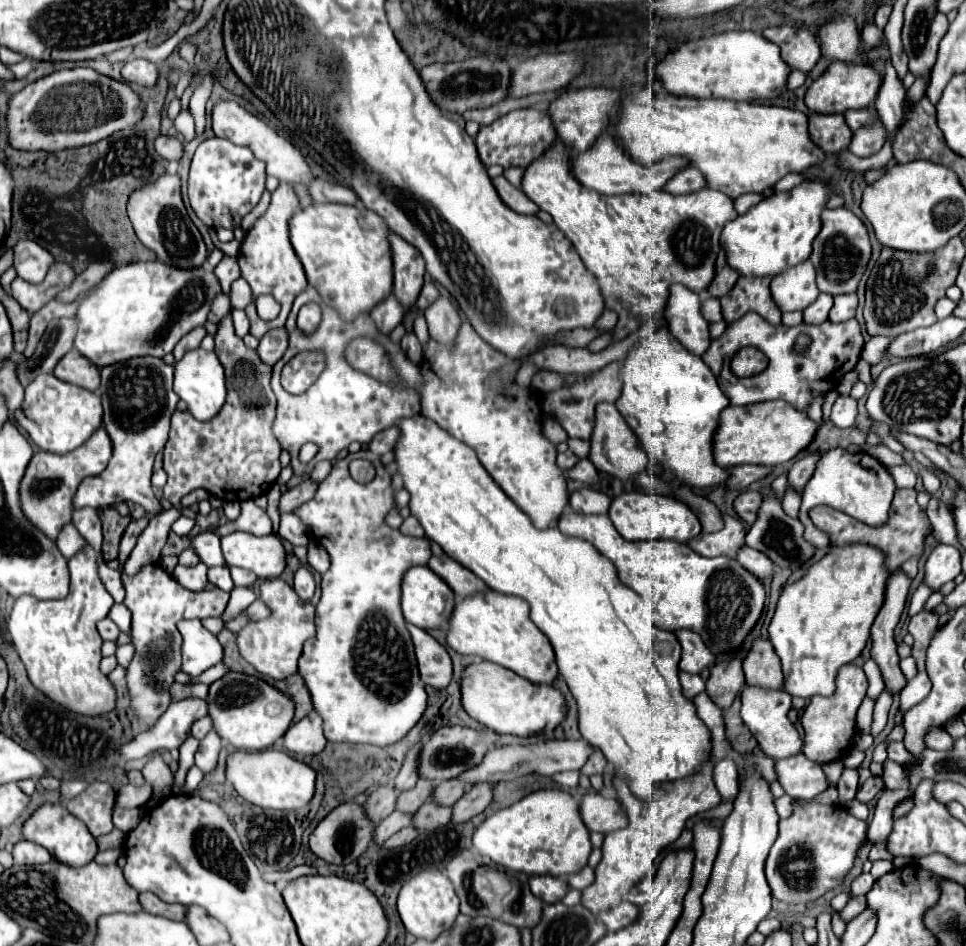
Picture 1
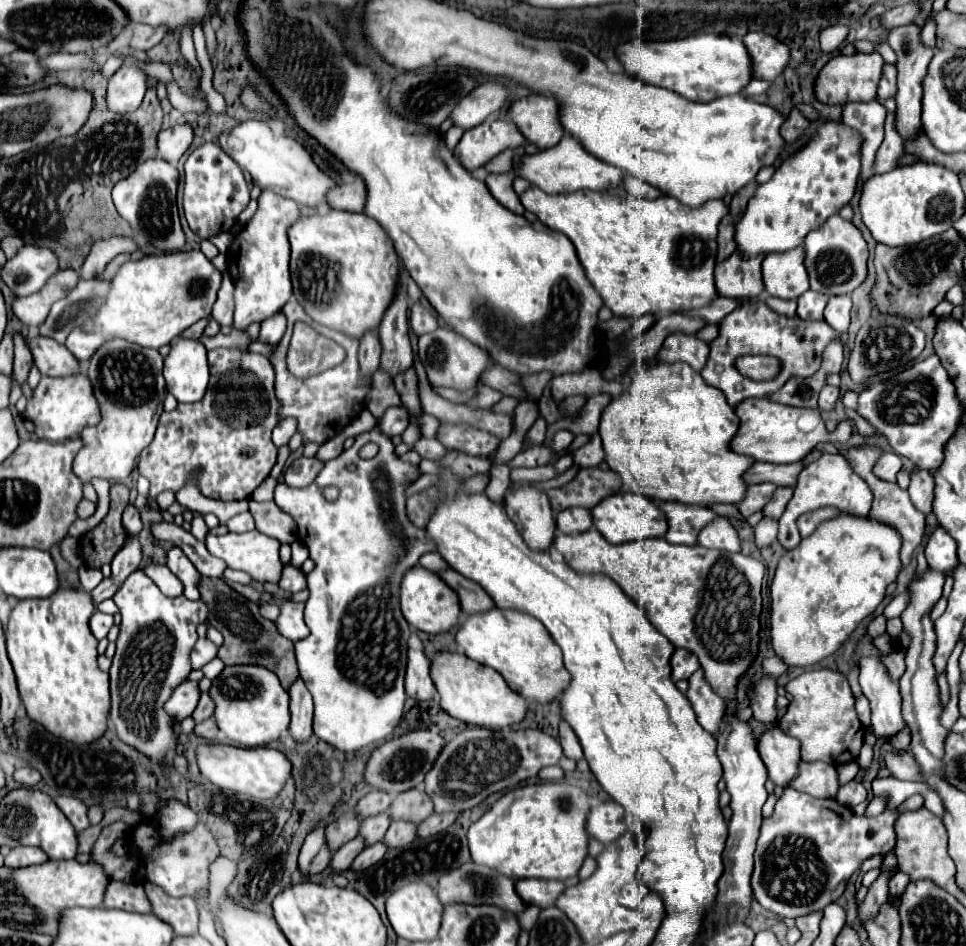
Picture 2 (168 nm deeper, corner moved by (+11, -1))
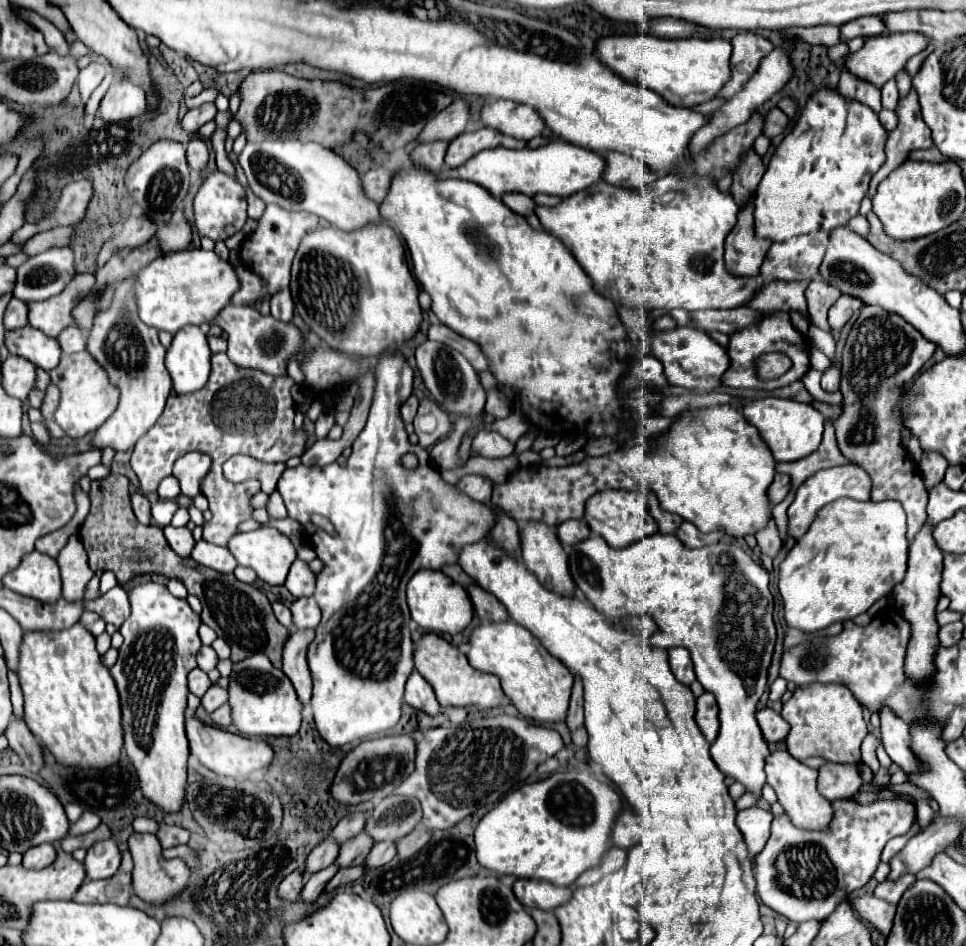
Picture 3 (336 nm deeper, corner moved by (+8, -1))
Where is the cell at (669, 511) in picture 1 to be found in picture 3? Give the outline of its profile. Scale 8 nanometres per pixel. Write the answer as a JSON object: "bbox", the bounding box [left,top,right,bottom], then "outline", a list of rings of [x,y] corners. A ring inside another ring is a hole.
{"bbox":[585,491,657,547],"outline":[[[601,491],[587,501],[585,507],[585,523],[589,525],[591,533],[603,537],[611,547],[627,547],[647,535],[657,533],[657,523],[647,511],[645,495],[639,491]]]}

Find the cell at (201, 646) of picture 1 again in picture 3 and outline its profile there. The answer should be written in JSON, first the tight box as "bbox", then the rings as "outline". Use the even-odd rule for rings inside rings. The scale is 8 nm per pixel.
{"bbox":[197,645,219,671],"outline":[[[203,645],[201,651],[199,651],[199,655],[197,655],[197,665],[203,671],[211,671],[211,669],[217,667],[217,661],[219,661],[219,657],[217,657],[215,649],[211,645]]]}

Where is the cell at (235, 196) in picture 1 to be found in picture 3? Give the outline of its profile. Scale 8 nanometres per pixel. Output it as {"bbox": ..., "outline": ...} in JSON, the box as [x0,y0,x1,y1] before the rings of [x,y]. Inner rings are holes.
{"bbox":[195,171,247,241],"outline":[[[215,171],[207,177],[207,181],[201,185],[199,193],[195,195],[195,225],[199,235],[209,237],[213,241],[225,241],[227,237],[241,231],[241,227],[247,221],[247,201],[243,187],[229,175]]]}

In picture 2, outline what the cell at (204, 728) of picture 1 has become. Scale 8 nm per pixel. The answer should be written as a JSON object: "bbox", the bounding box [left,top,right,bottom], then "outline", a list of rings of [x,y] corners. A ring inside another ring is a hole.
{"bbox":[192,693,214,723],"outline":[[[202,693],[200,701],[198,701],[198,707],[196,707],[196,711],[192,713],[192,719],[194,719],[196,723],[202,723],[202,721],[206,721],[212,713],[214,713],[214,703],[212,703],[212,699],[208,697],[208,693]]]}

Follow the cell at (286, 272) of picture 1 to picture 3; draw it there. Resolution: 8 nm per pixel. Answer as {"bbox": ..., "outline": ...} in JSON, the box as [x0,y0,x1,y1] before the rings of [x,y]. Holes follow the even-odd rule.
{"bbox":[239,205,319,295],"outline":[[[267,205],[263,217],[259,219],[259,227],[247,235],[247,239],[239,247],[239,257],[245,267],[257,273],[265,283],[269,295],[289,285],[289,273],[293,257],[299,249],[299,243],[307,231],[313,231],[319,225],[319,217],[303,211],[287,211],[277,205]]]}

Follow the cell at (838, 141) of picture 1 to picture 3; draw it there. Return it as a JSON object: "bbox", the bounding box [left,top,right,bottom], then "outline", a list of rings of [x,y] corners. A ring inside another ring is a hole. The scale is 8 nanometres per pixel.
{"bbox":[763,107,787,137],"outline":[[[771,107],[771,109],[763,115],[763,135],[775,137],[775,135],[783,133],[785,127],[787,127],[787,115],[785,115],[781,109]]]}

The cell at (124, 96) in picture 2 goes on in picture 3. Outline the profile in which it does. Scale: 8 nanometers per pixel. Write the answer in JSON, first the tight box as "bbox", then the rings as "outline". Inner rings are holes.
{"bbox":[99,81,145,123],"outline":[[[115,81],[99,105],[99,117],[107,123],[135,119],[145,111],[145,93],[129,81]]]}

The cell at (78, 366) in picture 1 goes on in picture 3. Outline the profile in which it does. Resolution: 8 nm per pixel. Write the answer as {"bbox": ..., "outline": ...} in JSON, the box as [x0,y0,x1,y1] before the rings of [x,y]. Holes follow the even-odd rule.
{"bbox":[5,327,61,371],"outline":[[[19,327],[19,331],[5,331],[5,347],[11,355],[25,357],[45,371],[55,369],[61,359],[61,347],[57,339],[47,337],[35,327]]]}

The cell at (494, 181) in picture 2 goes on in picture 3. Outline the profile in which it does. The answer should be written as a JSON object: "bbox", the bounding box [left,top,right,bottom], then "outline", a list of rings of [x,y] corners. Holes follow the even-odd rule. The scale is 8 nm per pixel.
{"bbox":[501,193,537,217],"outline":[[[507,193],[507,195],[501,197],[501,201],[503,201],[513,213],[517,213],[517,215],[521,215],[521,217],[533,215],[533,211],[535,211],[535,207],[537,207],[531,197],[521,195],[521,193]]]}

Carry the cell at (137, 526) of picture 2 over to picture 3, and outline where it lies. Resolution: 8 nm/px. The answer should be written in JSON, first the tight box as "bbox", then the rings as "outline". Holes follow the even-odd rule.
{"bbox":[131,493,151,525],"outline":[[[133,493],[133,495],[131,495],[131,503],[133,503],[135,517],[137,517],[143,525],[149,525],[149,521],[151,521],[151,503],[149,503],[149,499],[147,499],[143,493]]]}

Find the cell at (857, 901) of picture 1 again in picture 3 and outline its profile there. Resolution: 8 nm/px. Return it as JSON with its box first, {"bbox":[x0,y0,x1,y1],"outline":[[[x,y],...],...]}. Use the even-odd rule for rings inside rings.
{"bbox":[875,875,915,903],"outline":[[[903,875],[901,879],[897,879],[897,881],[883,881],[883,883],[879,883],[877,885],[877,889],[875,889],[875,897],[881,897],[883,901],[887,901],[887,903],[899,903],[899,899],[901,899],[901,895],[903,895],[903,891],[907,889],[907,887],[911,887],[913,883],[915,883],[915,875]]]}

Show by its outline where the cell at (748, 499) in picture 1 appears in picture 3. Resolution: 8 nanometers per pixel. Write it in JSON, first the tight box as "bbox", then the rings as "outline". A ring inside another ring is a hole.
{"bbox":[769,473,791,505],"outline":[[[777,473],[773,485],[769,487],[769,499],[771,499],[771,503],[773,505],[781,503],[785,499],[785,495],[789,493],[789,489],[791,489],[791,477],[783,475],[783,473]]]}

